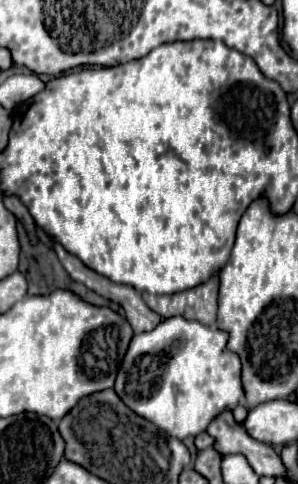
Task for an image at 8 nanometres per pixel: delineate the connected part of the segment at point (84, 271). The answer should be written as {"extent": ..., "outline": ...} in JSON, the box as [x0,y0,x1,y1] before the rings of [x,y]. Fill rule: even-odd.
{"extent":[54,242,162,332],"outline":[[[54,242],[54,250],[62,262],[62,266],[66,268],[66,272],[80,284],[84,284],[86,288],[94,290],[96,294],[100,294],[102,298],[118,304],[120,308],[124,308],[126,312],[126,320],[130,322],[132,330],[144,332],[144,330],[152,330],[152,326],[156,326],[162,318],[152,312],[146,302],[142,300],[142,296],[132,288],[132,286],[124,286],[124,284],[116,284],[110,282],[108,278],[96,274],[94,270],[88,270],[76,256],[68,254],[60,244]]]}

